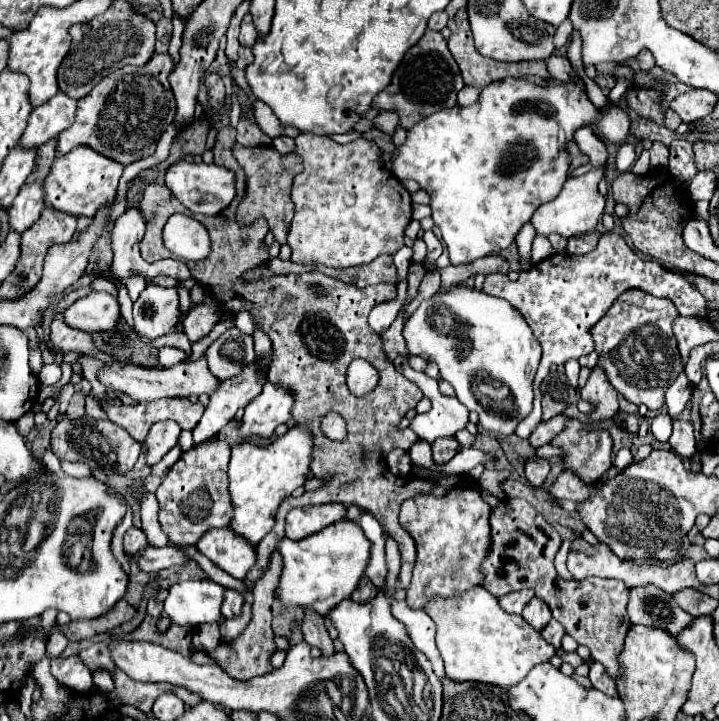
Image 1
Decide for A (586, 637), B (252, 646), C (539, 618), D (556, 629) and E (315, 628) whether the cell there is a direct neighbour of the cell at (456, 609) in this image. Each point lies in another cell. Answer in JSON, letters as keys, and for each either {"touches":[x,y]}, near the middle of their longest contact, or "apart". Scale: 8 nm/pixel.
{"A":{"touches":[488,591]},"B":"apart","C":{"touches":[529,624]},"D":{"touches":[547,641]},"E":"apart"}

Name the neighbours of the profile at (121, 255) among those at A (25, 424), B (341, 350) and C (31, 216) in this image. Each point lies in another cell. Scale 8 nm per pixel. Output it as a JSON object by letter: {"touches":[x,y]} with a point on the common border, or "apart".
{"A":"apart","B":{"touches":[188,268]},"C":"apart"}

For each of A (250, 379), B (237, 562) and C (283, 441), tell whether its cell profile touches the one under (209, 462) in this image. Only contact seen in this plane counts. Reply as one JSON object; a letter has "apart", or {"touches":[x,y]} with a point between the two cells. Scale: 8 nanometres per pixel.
{"A":{"touches":[204,442]},"B":{"touches":[208,530]},"C":{"touches":[227,487]}}

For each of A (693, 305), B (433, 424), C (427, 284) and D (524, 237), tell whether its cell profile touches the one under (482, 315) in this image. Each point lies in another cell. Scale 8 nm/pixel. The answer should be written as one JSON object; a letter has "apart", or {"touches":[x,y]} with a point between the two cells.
{"A":{"touches":[525,322]},"B":{"touches":[461,403]},"C":{"touches":[422,300]},"D":"apart"}

